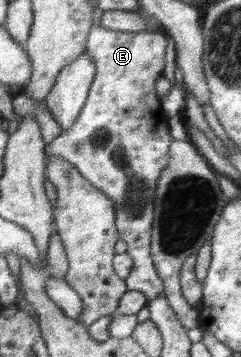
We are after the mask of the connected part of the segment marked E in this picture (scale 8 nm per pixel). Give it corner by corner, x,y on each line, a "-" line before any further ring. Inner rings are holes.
94,20
88,32
86,50
96,63
96,76
92,80
90,92
74,124
45,146
45,157
58,155
66,159
88,182
112,199
116,207
116,229
128,245
126,253
134,260
130,276
124,281
127,291
143,291
146,299
154,300
164,291
162,280
157,276
150,257
154,197
160,172
170,161
168,149
173,139
168,130
168,116
162,110
161,99
156,95
155,88
156,80
164,70
167,35
164,32
120,32
106,29

